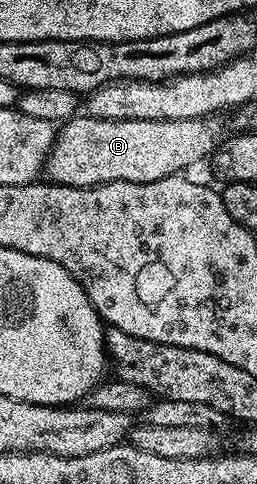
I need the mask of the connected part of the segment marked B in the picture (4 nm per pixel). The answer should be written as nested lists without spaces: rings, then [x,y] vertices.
[[[78,114],[65,121],[45,164],[51,183],[92,188],[110,181],[154,182],[175,176],[200,160],[204,161],[220,144],[223,134],[214,118],[150,120],[96,119]]]

